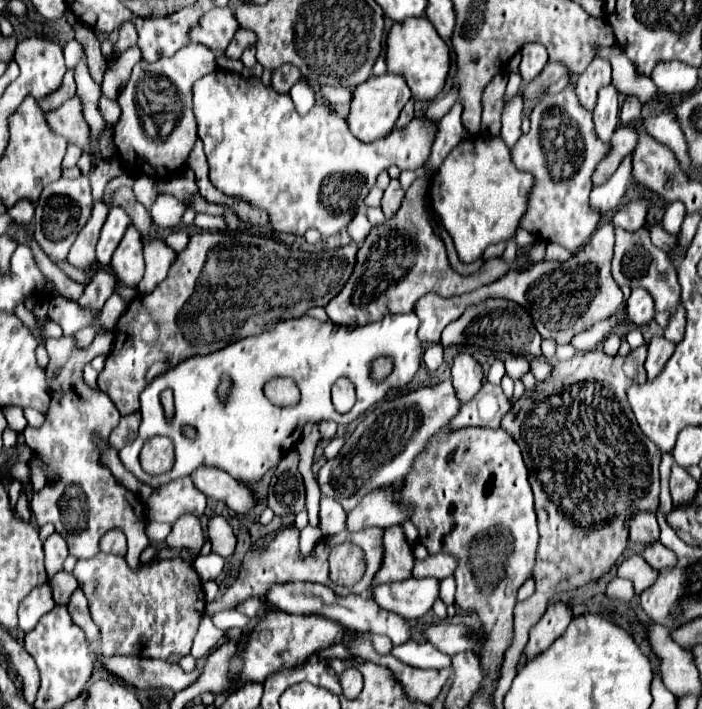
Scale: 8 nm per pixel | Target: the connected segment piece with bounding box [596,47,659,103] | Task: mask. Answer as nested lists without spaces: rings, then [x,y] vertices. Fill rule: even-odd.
[[[598,47],[597,56],[611,61],[612,84],[623,95],[635,95],[641,103],[649,103],[659,97],[657,85],[649,77],[643,77],[635,71],[633,63],[625,57],[619,47]]]

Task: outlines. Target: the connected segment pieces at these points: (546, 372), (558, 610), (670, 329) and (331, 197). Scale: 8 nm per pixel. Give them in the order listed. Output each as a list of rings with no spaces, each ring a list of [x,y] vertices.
[[[545,357],[531,359],[531,373],[537,377],[537,381],[547,381],[547,377],[551,375],[551,369],[553,369],[553,365]]]
[[[563,603],[551,605],[545,611],[545,615],[529,631],[529,641],[525,647],[527,661],[531,657],[543,653],[545,649],[549,649],[553,645],[553,641],[567,629],[569,621],[571,621],[571,609],[569,607],[565,607]]]
[[[683,305],[677,309],[677,313],[669,319],[669,325],[667,325],[667,329],[665,329],[665,337],[669,339],[669,341],[673,341],[673,343],[679,343],[681,339],[683,339],[683,333],[685,333],[685,309],[683,309]]]
[[[217,69],[195,81],[193,113],[199,127],[199,137],[205,145],[211,183],[231,197],[243,197],[251,205],[261,207],[269,213],[269,221],[275,231],[293,235],[303,235],[313,227],[323,237],[339,233],[363,205],[369,189],[377,181],[377,175],[391,165],[397,165],[401,171],[419,169],[429,159],[431,145],[437,135],[435,121],[429,121],[427,117],[415,117],[403,129],[393,129],[387,137],[367,143],[365,149],[365,143],[349,133],[345,119],[331,113],[327,107],[315,105],[305,117],[301,117],[297,115],[289,95],[281,95],[273,87],[265,87],[253,77],[245,79],[223,69]]]

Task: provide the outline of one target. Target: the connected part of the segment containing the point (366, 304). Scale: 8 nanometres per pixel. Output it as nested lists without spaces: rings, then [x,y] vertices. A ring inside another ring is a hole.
[[[415,180],[395,217],[375,225],[361,241],[351,277],[339,295],[335,295],[335,299],[331,299],[331,303],[325,307],[329,319],[335,325],[367,325],[371,321],[379,321],[383,311],[413,313],[417,299],[427,293],[437,293],[441,297],[463,295],[489,285],[503,277],[509,269],[515,269],[515,265],[507,265],[501,257],[495,257],[485,261],[483,267],[473,275],[463,277],[455,273],[447,263],[443,241],[431,227],[429,211],[425,211],[424,196],[428,188],[426,180]]]

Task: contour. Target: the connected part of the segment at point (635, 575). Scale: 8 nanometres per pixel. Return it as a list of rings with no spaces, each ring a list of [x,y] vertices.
[[[631,555],[627,557],[619,569],[617,569],[617,575],[623,577],[623,579],[629,579],[633,585],[635,585],[635,593],[643,593],[647,587],[653,585],[655,577],[657,577],[657,571],[651,569],[647,565],[647,561],[641,559],[641,555]]]

